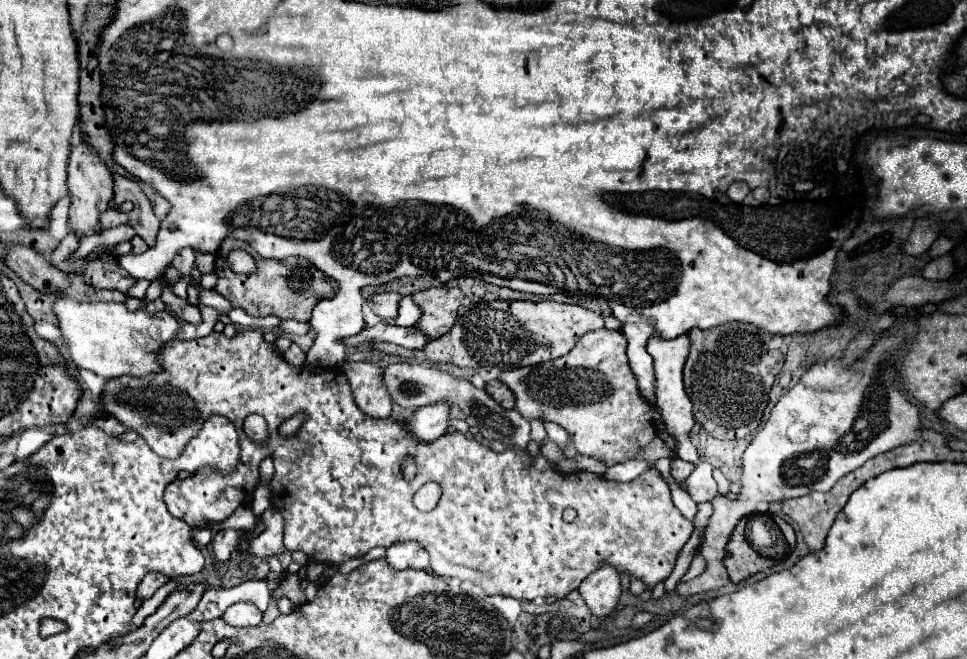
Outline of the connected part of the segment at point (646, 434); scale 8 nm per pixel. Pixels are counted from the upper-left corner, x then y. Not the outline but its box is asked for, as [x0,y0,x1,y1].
[498,329,678,467]

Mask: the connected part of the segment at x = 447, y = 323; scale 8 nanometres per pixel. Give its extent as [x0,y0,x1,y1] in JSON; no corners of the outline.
[412,287,464,339]

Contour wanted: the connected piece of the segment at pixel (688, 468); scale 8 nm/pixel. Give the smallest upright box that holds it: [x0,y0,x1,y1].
[672,459,694,481]

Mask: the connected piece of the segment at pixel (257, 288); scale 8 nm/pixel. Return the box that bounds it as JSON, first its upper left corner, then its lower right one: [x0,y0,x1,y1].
[214,237,330,321]

